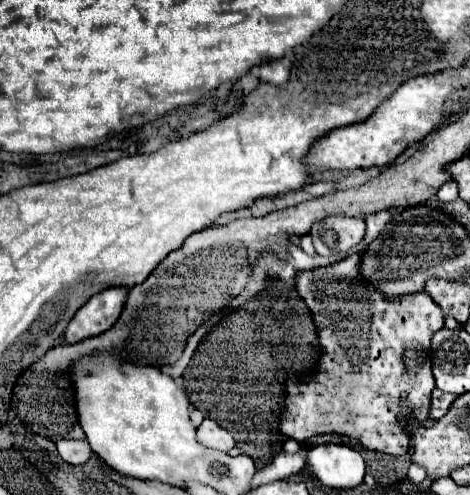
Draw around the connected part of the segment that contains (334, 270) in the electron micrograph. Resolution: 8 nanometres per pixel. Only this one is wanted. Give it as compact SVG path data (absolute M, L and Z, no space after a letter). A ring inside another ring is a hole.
M353 254L323 268L297 272L295 276L297 292L305 300L315 326L319 328L321 356L311 376L287 380L287 398L279 432L299 442L305 442L317 434L345 434L357 438L369 450L407 454L411 434L405 426L401 426L401 402L417 402L417 422L423 424L429 418L431 392L435 388L429 350L431 338L443 328L445 316L431 296L427 296L427 292L415 292L415 296L403 296L403 300L383 300L375 288L367 288L367 284L359 280L361 258L363 254Z

